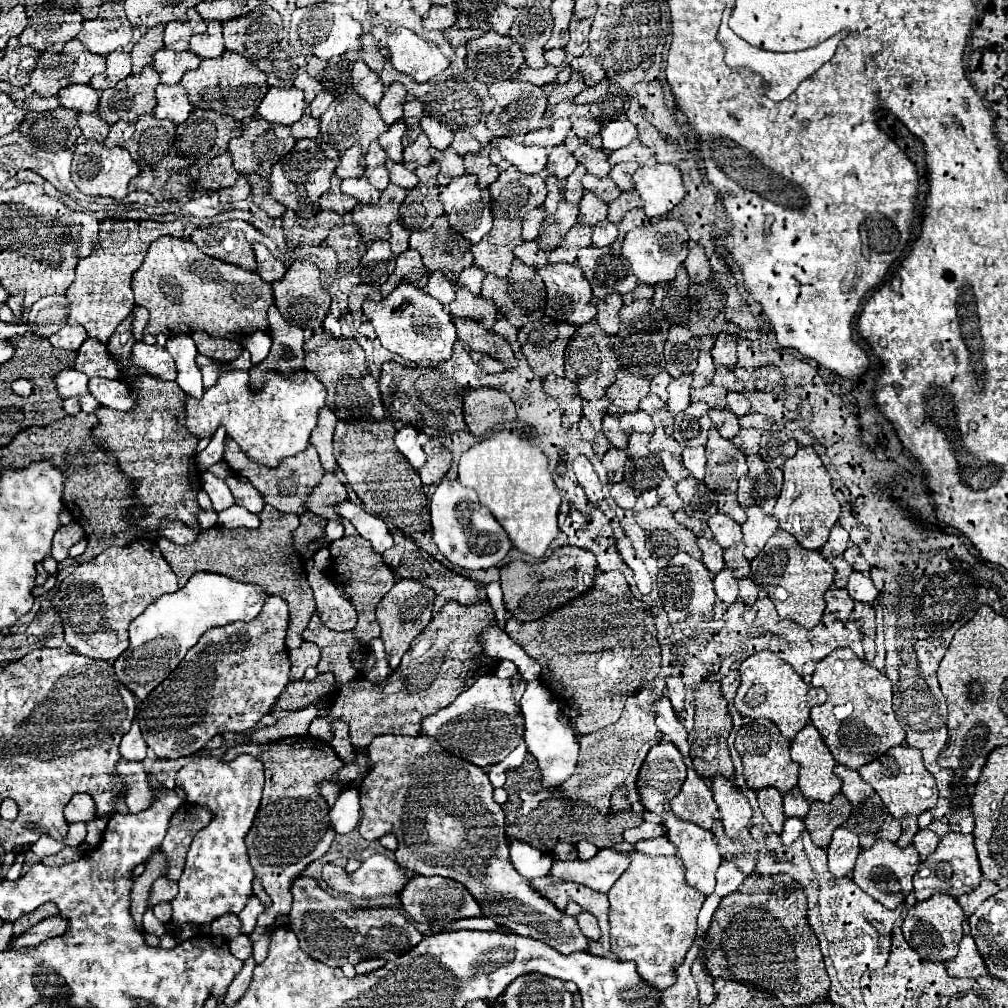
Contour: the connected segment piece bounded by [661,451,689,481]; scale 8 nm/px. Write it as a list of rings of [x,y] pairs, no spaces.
[[[663,451],[663,453],[661,453],[661,457],[663,457],[665,471],[667,471],[667,475],[669,475],[673,481],[681,481],[681,479],[689,477],[689,471],[685,469],[685,465],[683,465],[679,459],[675,459],[671,453]]]

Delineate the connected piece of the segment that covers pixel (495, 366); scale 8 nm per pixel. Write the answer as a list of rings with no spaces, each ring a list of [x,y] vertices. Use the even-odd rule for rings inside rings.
[[[483,353],[479,357],[479,365],[483,365],[483,373],[487,373],[487,377],[489,377],[489,373],[499,373],[499,369],[503,369],[501,361]]]

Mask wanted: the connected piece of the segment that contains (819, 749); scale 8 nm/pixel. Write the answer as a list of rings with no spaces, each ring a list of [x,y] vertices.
[[[809,723],[791,741],[791,759],[799,763],[799,789],[811,801],[829,803],[841,789],[841,779],[833,773],[835,759]]]

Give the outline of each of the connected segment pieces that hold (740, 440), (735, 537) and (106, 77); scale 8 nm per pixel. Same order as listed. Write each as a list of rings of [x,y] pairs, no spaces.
[[[741,429],[741,431],[737,433],[737,437],[733,439],[733,443],[735,443],[745,455],[751,455],[751,453],[759,453],[759,449],[761,449],[759,439],[761,439],[761,431],[759,431],[759,429]]]
[[[723,513],[713,515],[707,523],[709,523],[709,527],[711,527],[713,535],[715,535],[715,541],[717,541],[723,549],[727,549],[727,547],[739,543],[741,537],[743,537],[741,525],[739,525],[737,521],[733,521],[731,517],[723,515]]]
[[[113,51],[107,55],[107,71],[101,75],[95,75],[91,79],[91,87],[95,89],[107,89],[107,87],[115,87],[121,79],[131,75],[131,57],[129,53],[123,51]]]

